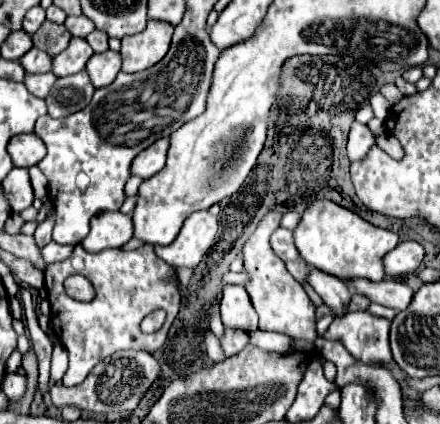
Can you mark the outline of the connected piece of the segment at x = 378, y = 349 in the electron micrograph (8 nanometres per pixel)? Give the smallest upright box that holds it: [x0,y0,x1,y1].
[324,312,392,364]

